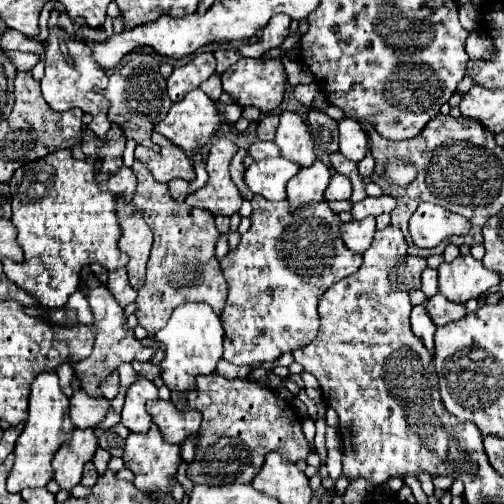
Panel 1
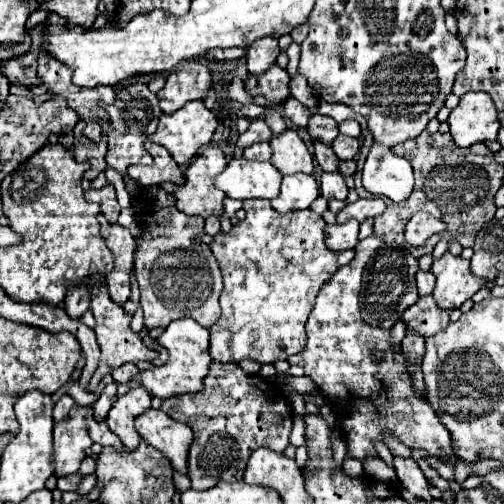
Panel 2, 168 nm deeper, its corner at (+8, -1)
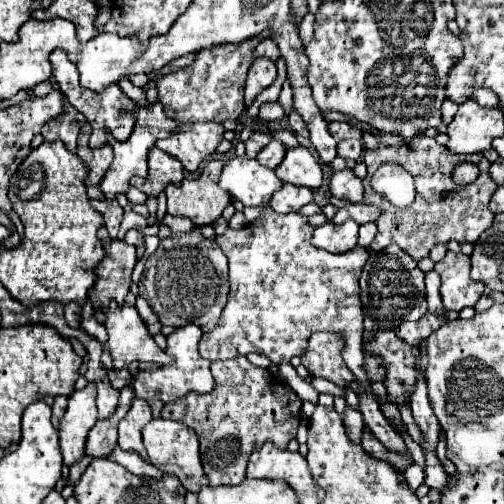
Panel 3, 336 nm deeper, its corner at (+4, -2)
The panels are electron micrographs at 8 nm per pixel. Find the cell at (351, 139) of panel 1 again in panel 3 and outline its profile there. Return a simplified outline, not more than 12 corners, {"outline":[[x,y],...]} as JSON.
{"outline":[[360,140],[338,142],[338,156],[358,160],[362,156]]}

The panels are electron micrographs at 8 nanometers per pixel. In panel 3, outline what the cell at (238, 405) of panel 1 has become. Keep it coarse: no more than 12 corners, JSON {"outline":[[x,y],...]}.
{"outline":[[246,356],[212,362],[212,392],[164,404],[198,434],[210,486],[286,448],[302,400]]}

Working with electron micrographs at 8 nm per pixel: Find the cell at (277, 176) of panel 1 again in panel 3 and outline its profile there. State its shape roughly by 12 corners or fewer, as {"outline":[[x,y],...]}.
{"outline":[[234,156],[218,184],[244,206],[282,188],[274,170]]}

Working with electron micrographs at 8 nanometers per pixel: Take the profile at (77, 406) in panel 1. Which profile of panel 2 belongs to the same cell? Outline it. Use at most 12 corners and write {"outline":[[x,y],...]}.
{"outline":[[70,395],[54,405],[54,421],[64,421],[76,401]]}

